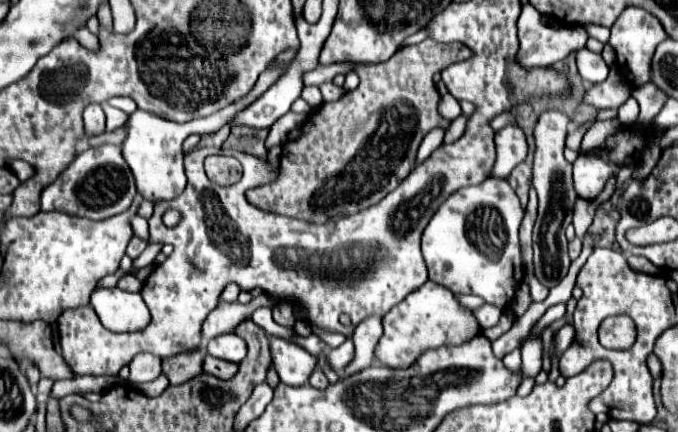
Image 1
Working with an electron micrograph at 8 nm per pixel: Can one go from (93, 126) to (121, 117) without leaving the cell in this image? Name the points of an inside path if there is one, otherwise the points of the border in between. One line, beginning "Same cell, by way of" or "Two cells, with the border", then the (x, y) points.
Two cells, with the border (100, 103), (107, 117), (105, 132)

